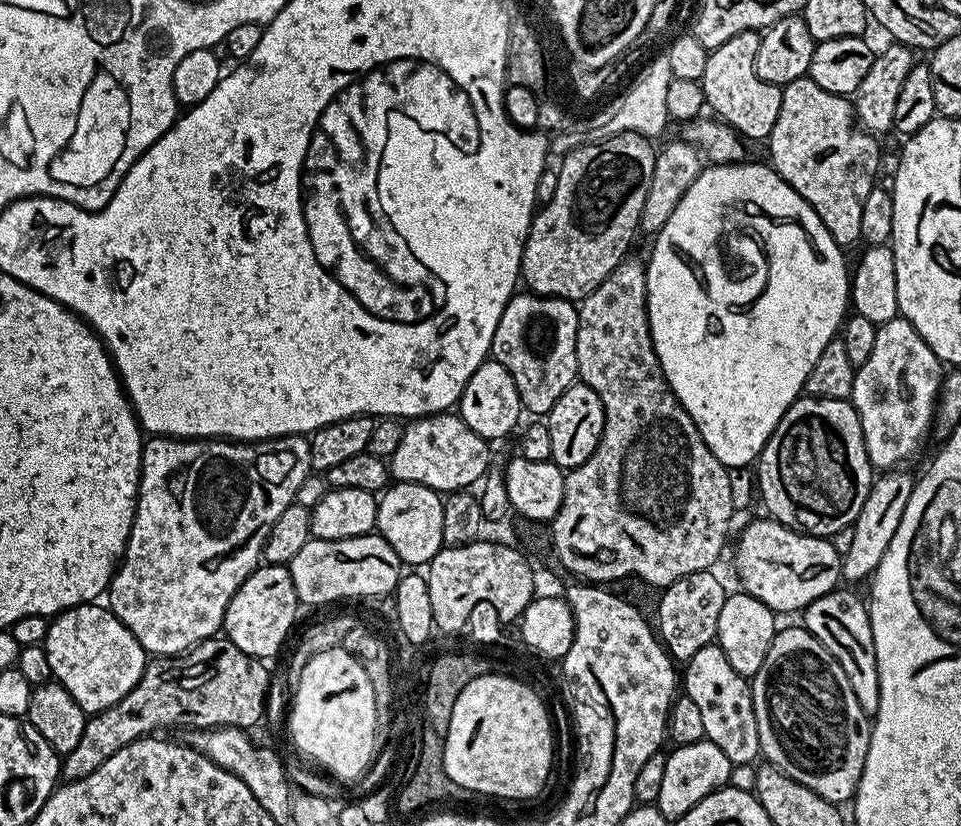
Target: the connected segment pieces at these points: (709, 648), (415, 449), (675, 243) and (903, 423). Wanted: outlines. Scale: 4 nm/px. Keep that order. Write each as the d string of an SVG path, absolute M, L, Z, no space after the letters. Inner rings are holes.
M715 642L702 646L702 650L691 656L683 668L682 692L697 704L702 714L705 737L718 746L718 750L722 750L733 765L751 765L755 756L761 755L761 750L749 677L738 674L738 670L730 666L726 654Z
M458 414L422 416L404 424L402 443L390 458L390 476L401 484L421 484L441 494L479 485L489 475L489 441L483 440Z
M743 162L739 164L718 164L713 163L711 166L705 167L701 171L698 179L692 183L690 190L686 190L686 194L682 194L682 202L678 202L678 206L674 206L674 214L670 214L670 218L666 222L666 226L662 226L662 230L658 235L651 241L652 244L652 253L649 256L646 256L646 267L648 273L646 274L646 290L648 291L648 329L652 335L652 345L656 351L656 357L658 362L662 366L664 371L664 381L672 387L672 392L676 395L677 402L680 403L686 410L686 414L690 414L690 418L698 426L698 430L702 434L702 438L706 442L706 446L714 454L714 458L718 458L723 462L725 468L729 470L735 470L735 468L740 468L743 464L748 464L759 457L760 451L764 449L764 444L772 436L772 432L778 426L778 422L786 414L786 410L790 405L794 403L804 392L804 383L806 378L810 374L810 370L814 370L814 362L818 362L818 354L822 354L822 350L826 350L826 342L830 342L833 338L841 331L842 325L846 319L846 313L850 308L850 268L844 265L844 256L842 253L841 245L837 244L836 239L832 237L831 234L826 230L826 226L822 226L822 218L818 218L818 214L813 210L813 208L808 205L802 197L800 197L795 190L787 184L783 178L778 175L776 169L769 166L767 163L764 164L750 164L751 162ZM726 240L732 242L732 248L730 248L730 258L742 258L742 262L734 262L732 264L732 270L736 272L748 272L742 280L730 280L724 270L720 268L720 256L718 254L712 254L710 256L710 264L706 266L706 252L714 246L714 244L720 244L724 246Z
M895 318L877 327L874 350L870 358L866 358L866 362L862 362L862 366L856 369L854 390L850 397L850 403L856 407L856 413L862 422L862 434L873 469L892 470L903 465L900 464L903 460L910 459L923 446L928 432L930 436L940 398L940 368L942 369L941 360L936 357L934 350L930 350L930 346L926 346L909 320Z

